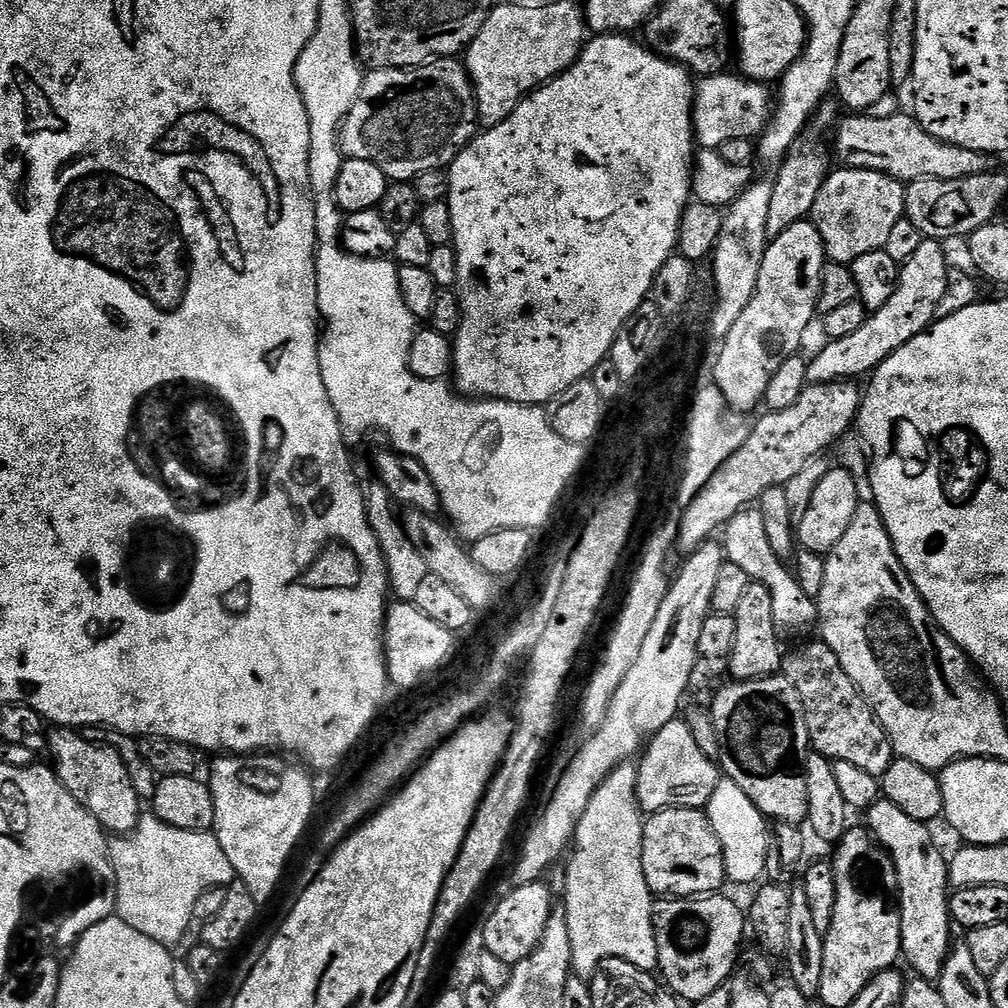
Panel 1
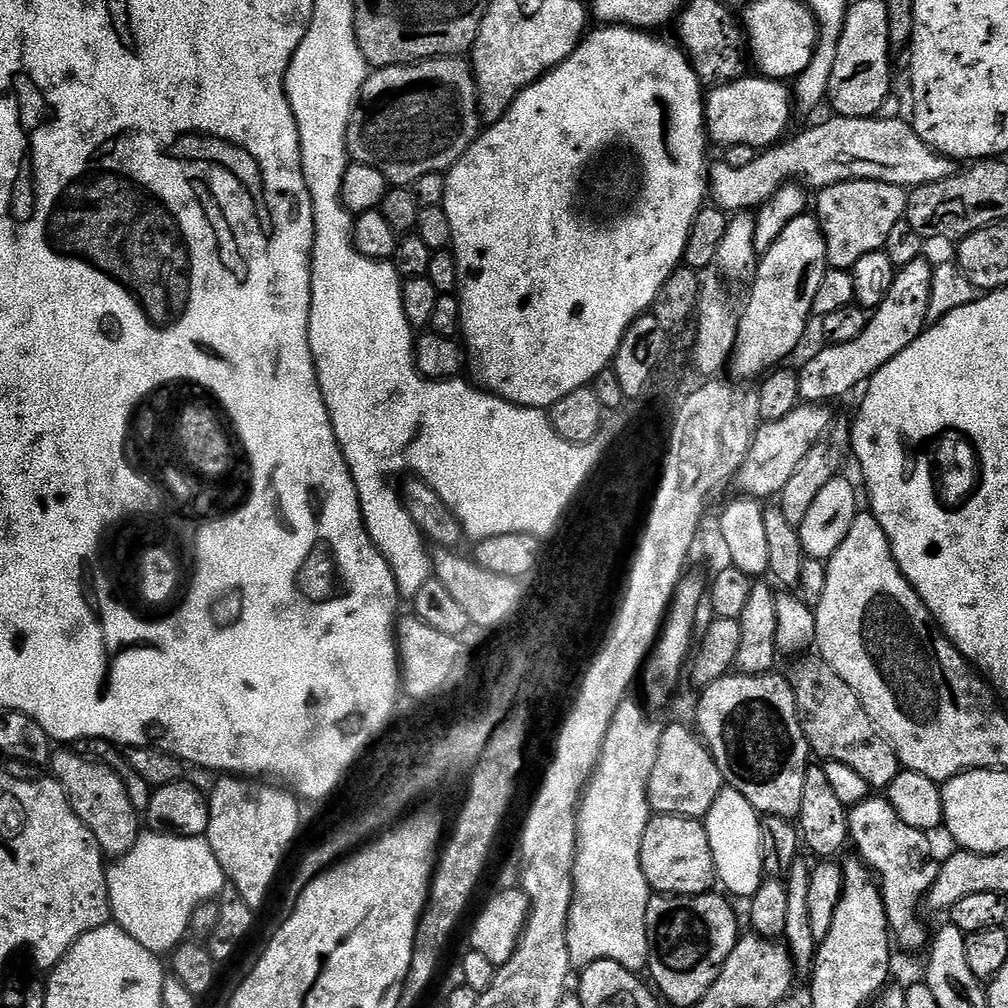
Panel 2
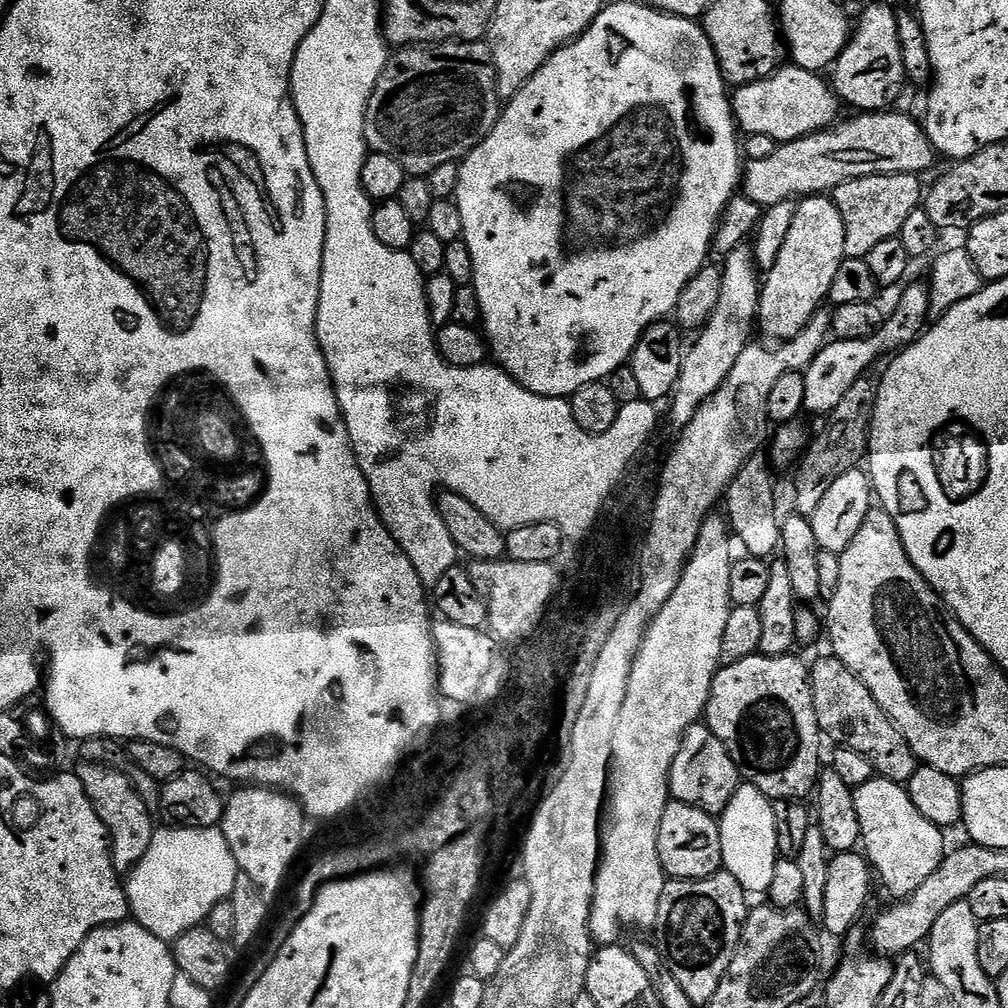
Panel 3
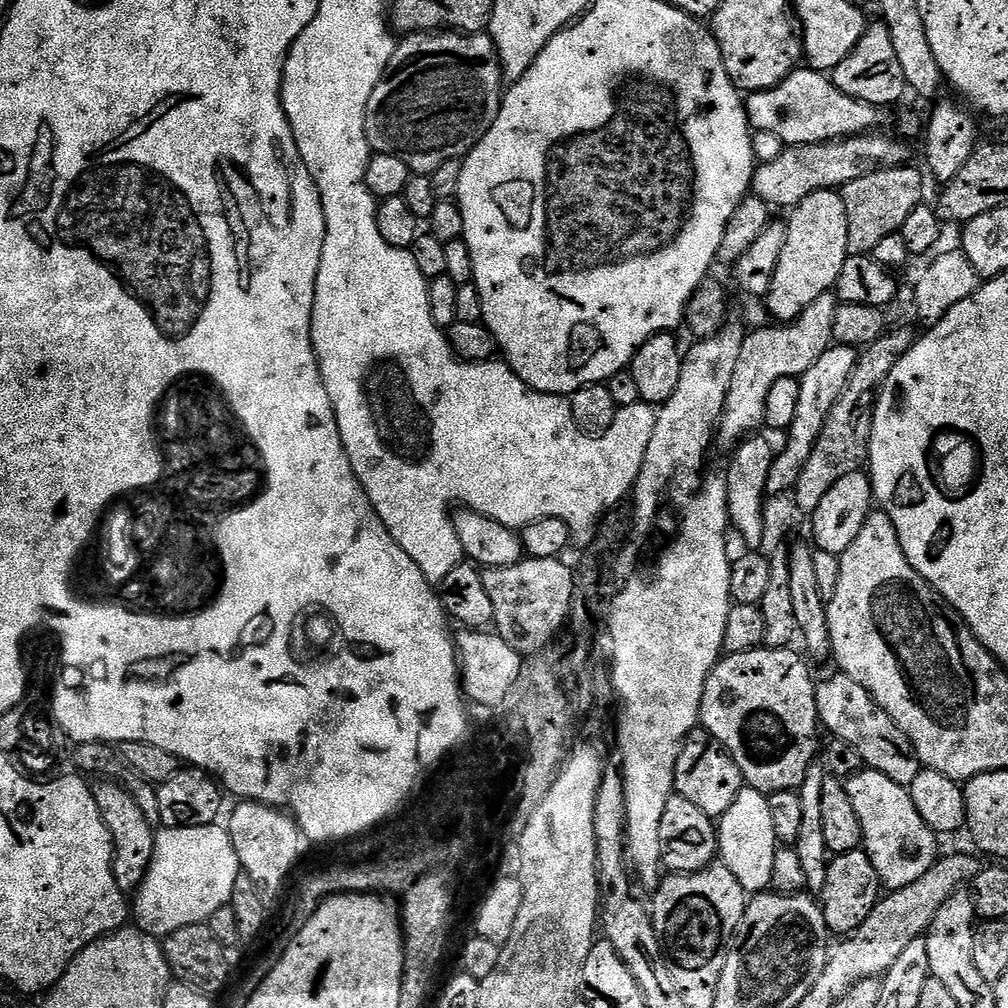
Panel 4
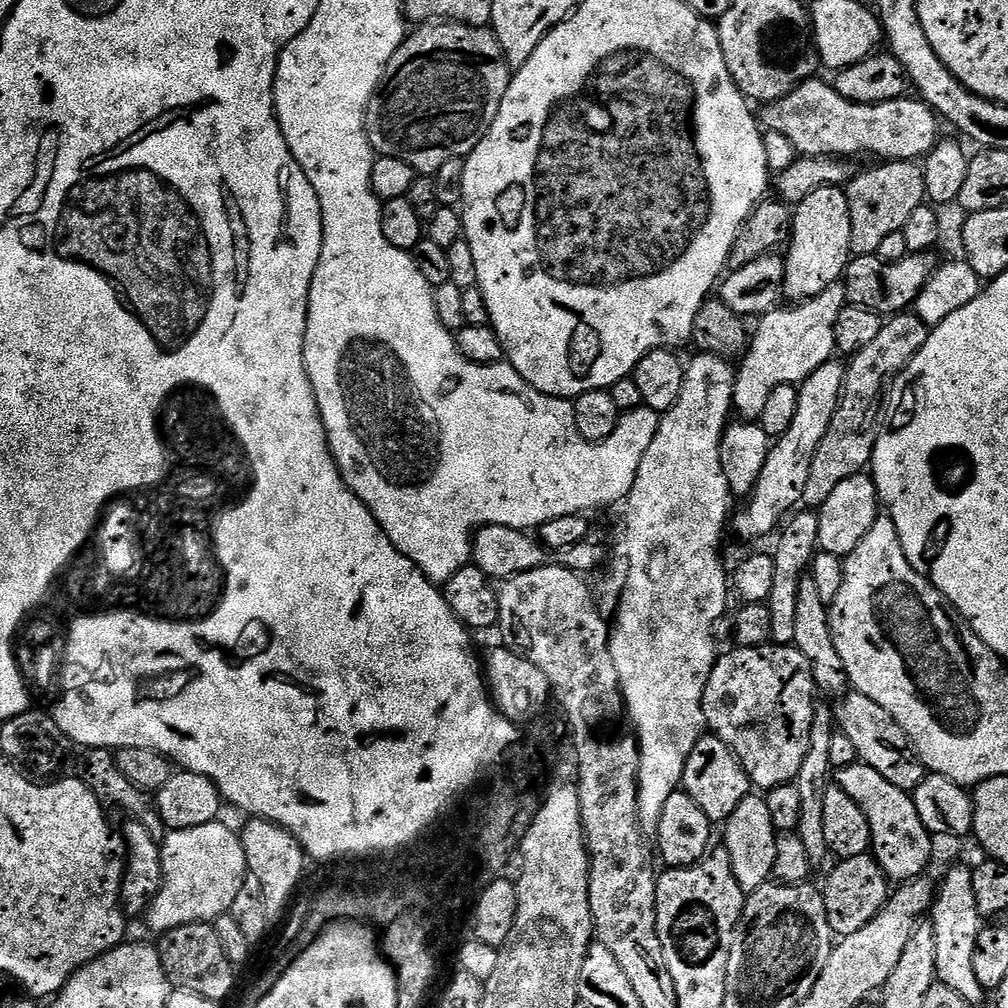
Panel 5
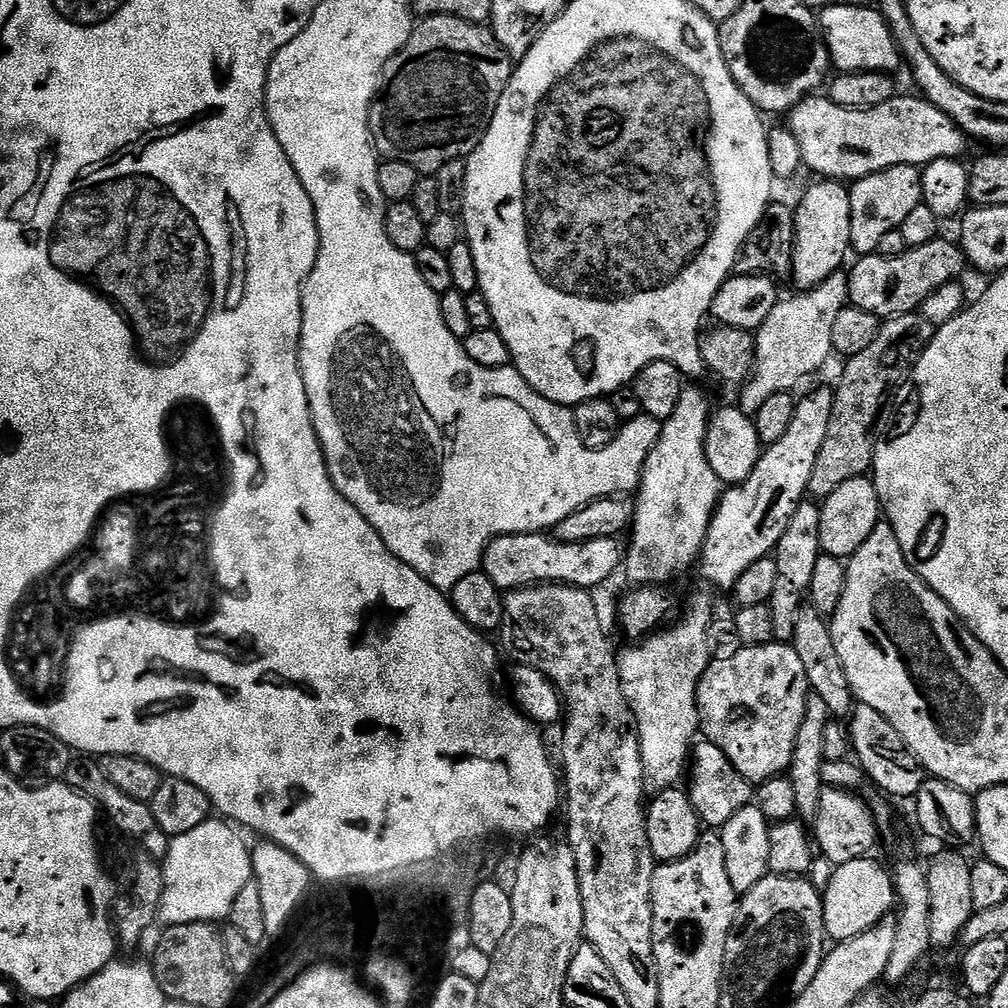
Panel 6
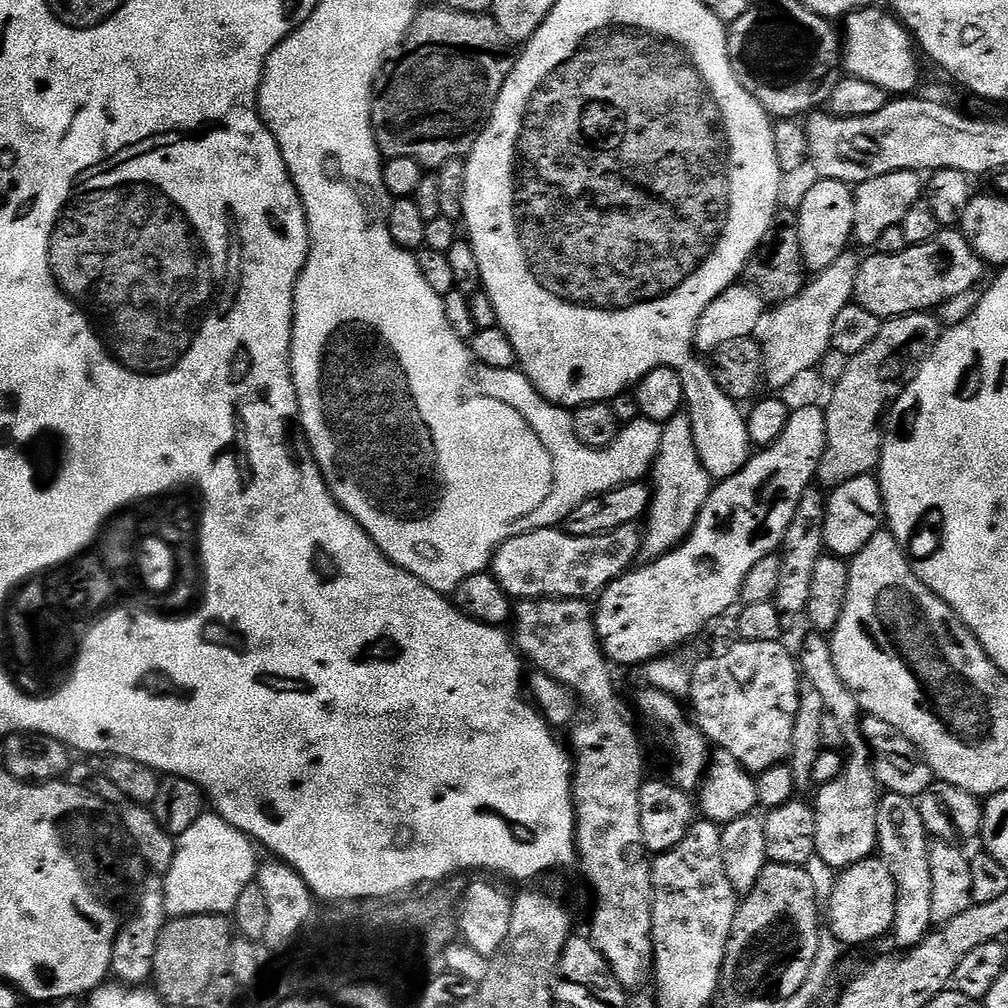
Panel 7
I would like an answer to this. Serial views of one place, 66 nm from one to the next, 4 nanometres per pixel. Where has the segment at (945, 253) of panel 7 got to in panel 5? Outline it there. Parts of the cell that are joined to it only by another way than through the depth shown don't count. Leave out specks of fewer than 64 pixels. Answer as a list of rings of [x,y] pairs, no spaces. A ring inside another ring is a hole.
[[[927,252],[906,254],[900,260],[882,260],[879,255],[852,256],[844,269],[842,283],[847,303],[853,308],[865,308],[877,312],[882,318],[891,318],[911,309],[938,267],[935,255]]]

